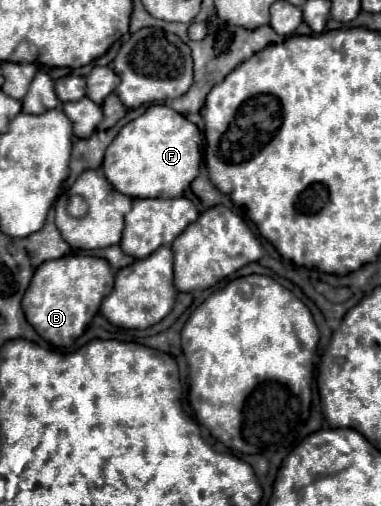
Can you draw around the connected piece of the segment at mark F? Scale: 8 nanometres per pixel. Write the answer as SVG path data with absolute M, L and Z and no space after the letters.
M166 104L150 106L142 116L128 122L106 148L102 172L112 188L130 198L178 198L198 176L200 132L196 124Z

